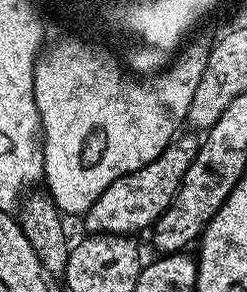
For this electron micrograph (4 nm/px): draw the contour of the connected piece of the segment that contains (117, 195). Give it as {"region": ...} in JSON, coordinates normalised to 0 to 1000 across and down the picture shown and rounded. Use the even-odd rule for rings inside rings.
{"region":[[[713,462],[692,497],[636,541],[583,555],[567,575],[547,575],[514,603],[474,610],[457,637],[441,637],[377,692],[377,705],[344,729],[356,798],[453,795],[478,808],[563,801],[563,791],[607,784],[640,753],[644,736],[700,692],[733,623],[749,610],[749,582],[781,555],[814,479],[802,462]]]}

